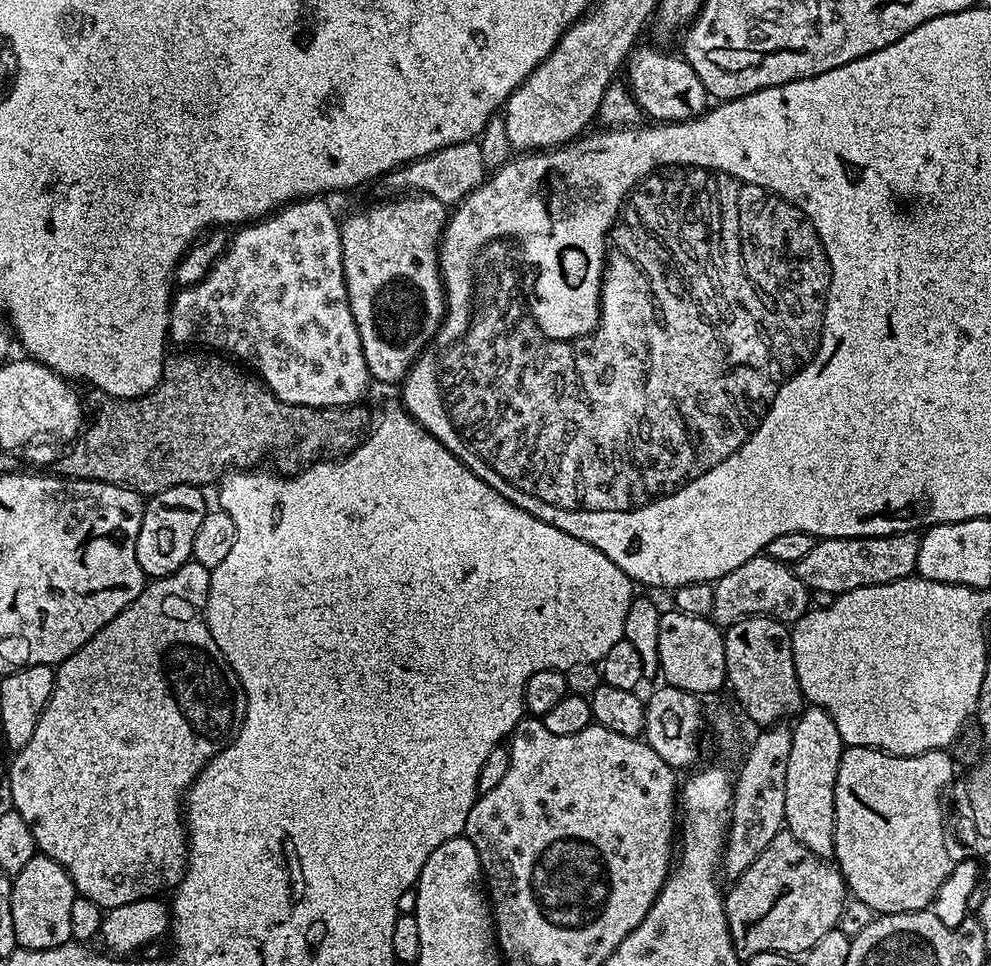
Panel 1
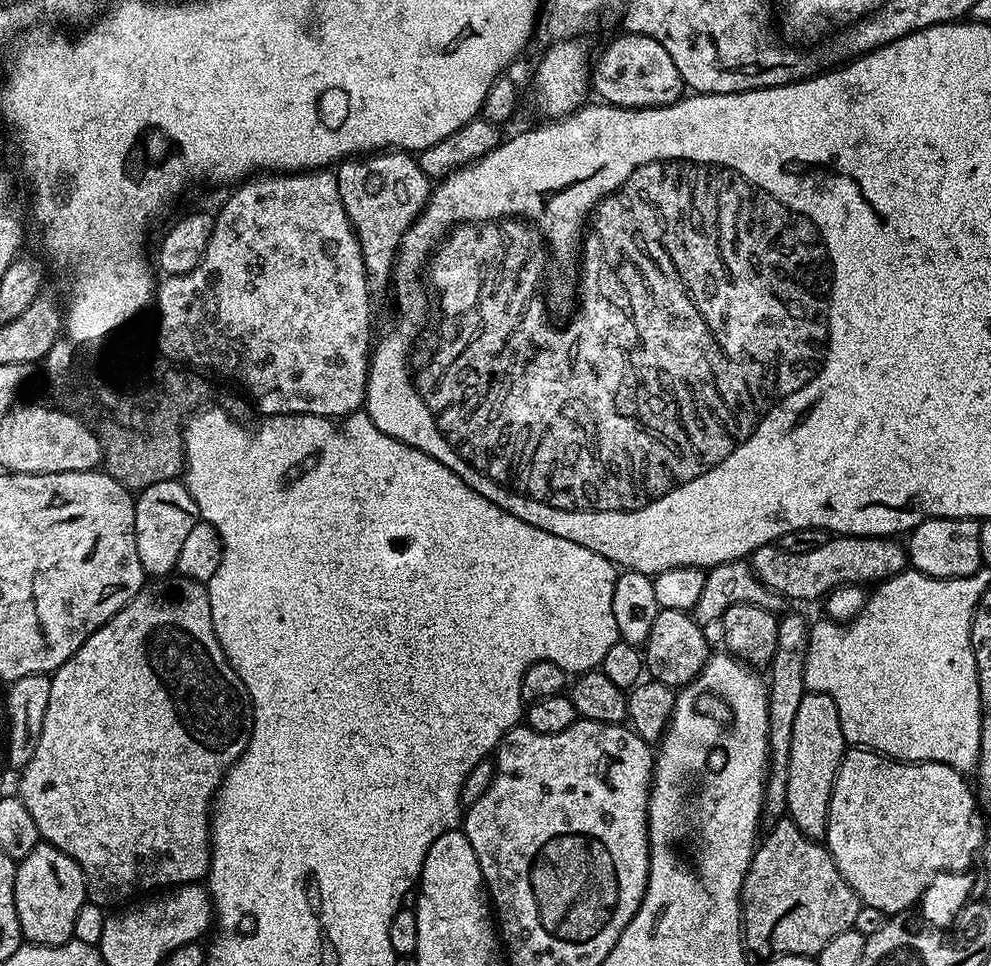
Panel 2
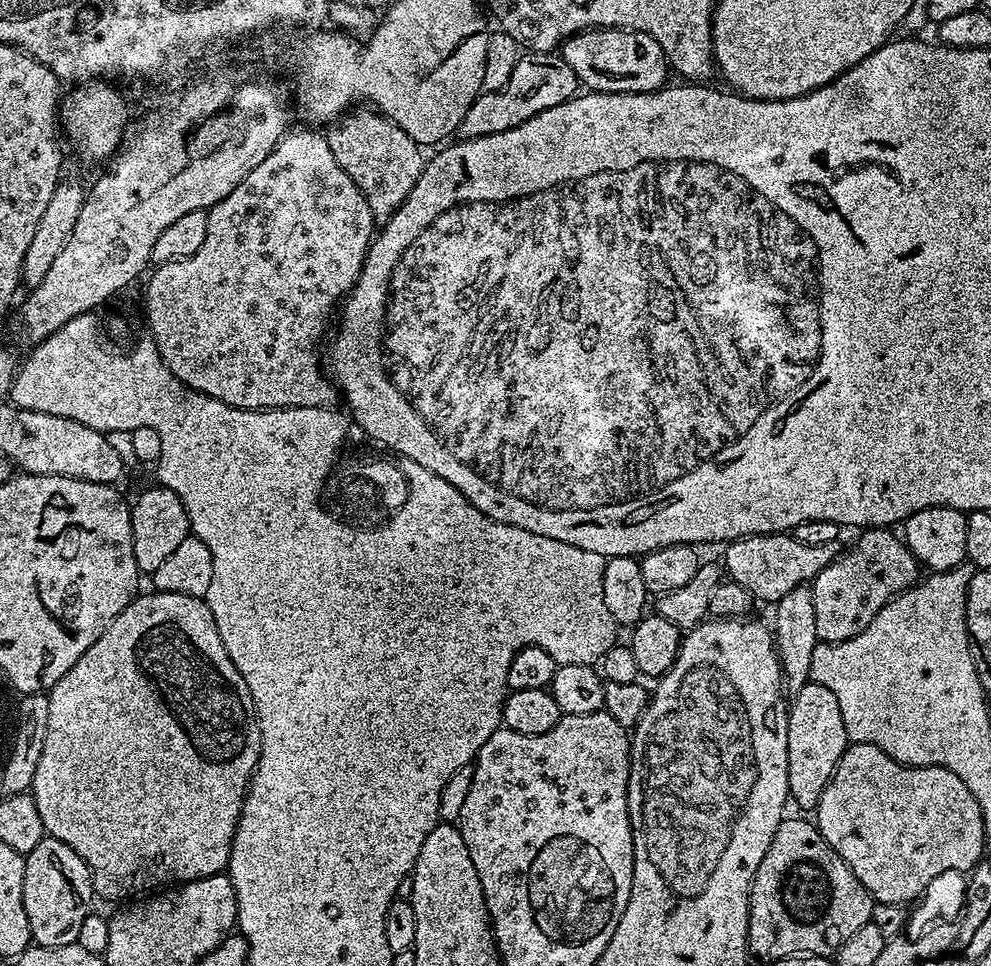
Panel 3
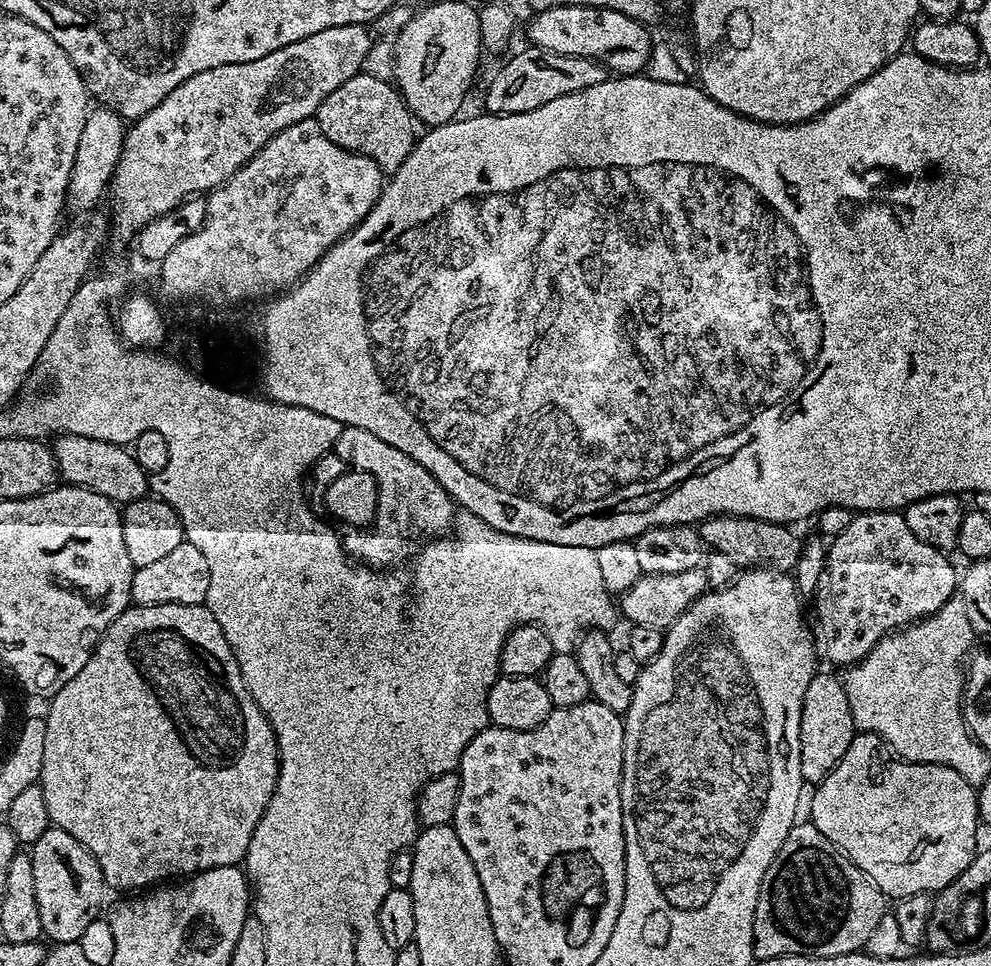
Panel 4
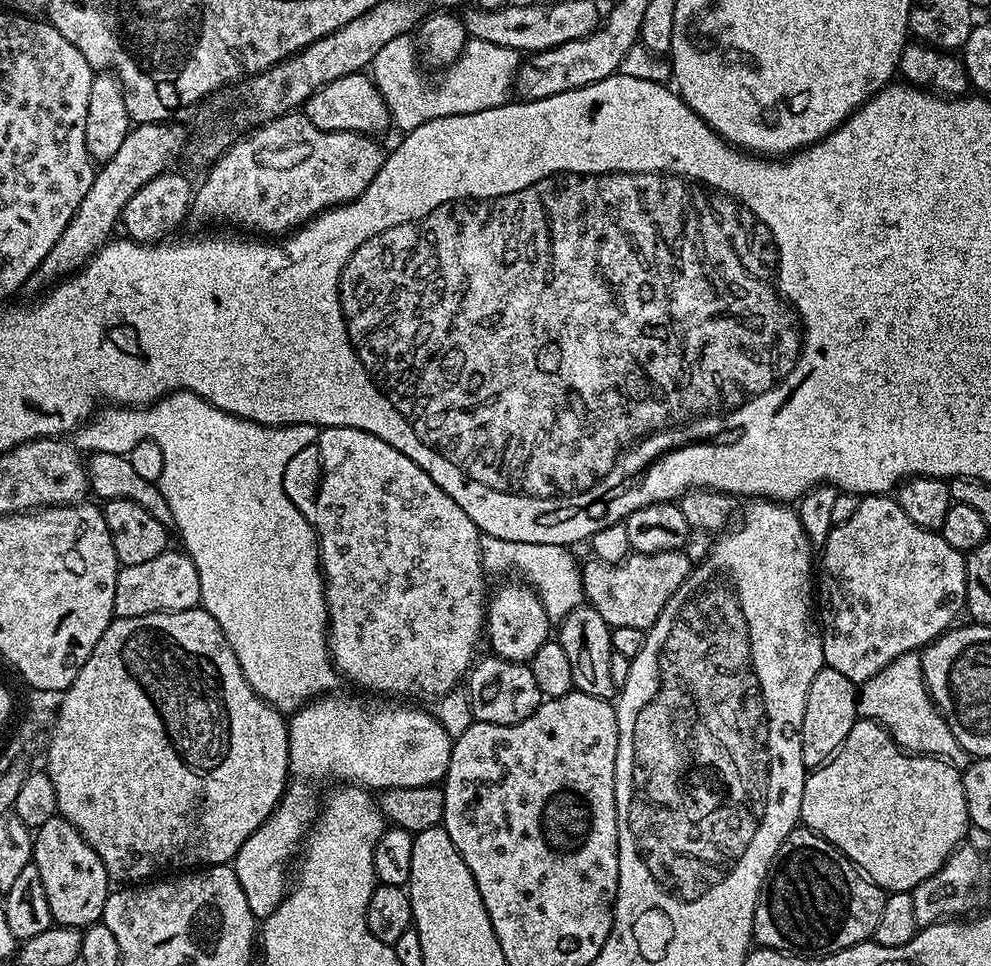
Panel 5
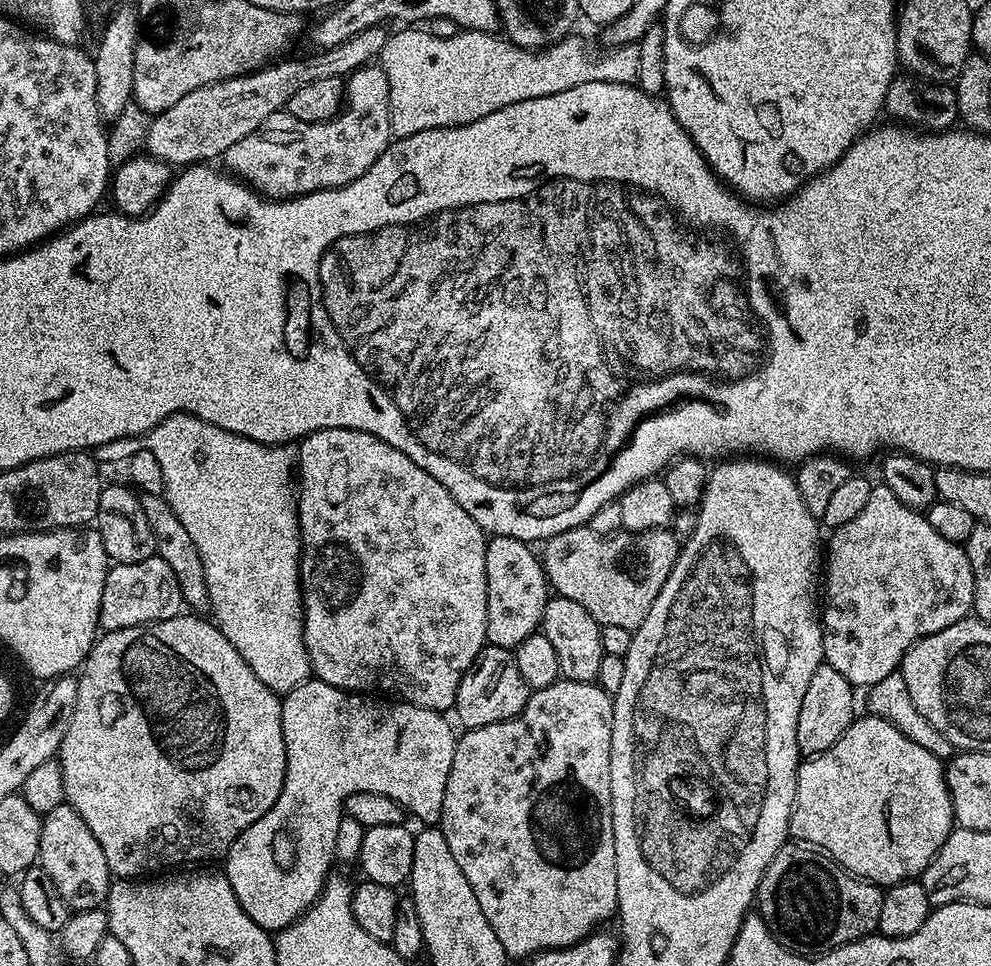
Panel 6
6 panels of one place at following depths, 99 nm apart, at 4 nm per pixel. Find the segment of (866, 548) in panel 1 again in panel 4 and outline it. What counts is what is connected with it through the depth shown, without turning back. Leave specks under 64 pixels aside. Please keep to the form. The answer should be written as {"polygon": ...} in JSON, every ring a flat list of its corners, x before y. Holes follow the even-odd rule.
{"polygon":[[712,516,708,520,700,521,698,531,711,551,726,554,729,565,740,570,763,566,774,568,777,572,791,573,800,557,801,537,796,537,787,524,750,520,747,516]]}

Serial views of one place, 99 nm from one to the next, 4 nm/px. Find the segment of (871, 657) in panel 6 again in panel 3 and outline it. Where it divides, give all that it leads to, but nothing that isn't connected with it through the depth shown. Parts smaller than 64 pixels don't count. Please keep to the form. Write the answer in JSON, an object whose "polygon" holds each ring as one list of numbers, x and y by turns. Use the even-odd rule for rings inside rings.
{"polygon":[[891,527,861,531,856,545,849,552,837,555,822,574,811,580,814,615,818,618,818,641,826,644,846,642,862,634,862,630,874,622,874,614,878,614,882,606,921,579,922,568,916,556,903,539,892,532,895,531]]}

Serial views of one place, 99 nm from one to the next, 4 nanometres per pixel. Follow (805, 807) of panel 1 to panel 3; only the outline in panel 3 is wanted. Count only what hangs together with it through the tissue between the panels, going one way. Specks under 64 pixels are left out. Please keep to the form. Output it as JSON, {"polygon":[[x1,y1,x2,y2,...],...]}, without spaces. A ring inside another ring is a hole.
{"polygon":[[804,684,791,697,788,709,788,795,793,805,815,809,849,743,838,698,826,686]]}

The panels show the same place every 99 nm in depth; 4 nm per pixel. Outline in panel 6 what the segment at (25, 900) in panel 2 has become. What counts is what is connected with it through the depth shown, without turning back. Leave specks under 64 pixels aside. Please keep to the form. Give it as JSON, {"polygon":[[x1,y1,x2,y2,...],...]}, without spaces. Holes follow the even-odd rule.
{"polygon":[[66,802,54,806,54,810,43,813,40,821,38,864,46,870,50,882,54,882,58,894,72,912,85,912,91,908,98,908,107,901,110,873,106,854,102,854,98,838,90,834,90,826,82,822,78,810,74,810]]}

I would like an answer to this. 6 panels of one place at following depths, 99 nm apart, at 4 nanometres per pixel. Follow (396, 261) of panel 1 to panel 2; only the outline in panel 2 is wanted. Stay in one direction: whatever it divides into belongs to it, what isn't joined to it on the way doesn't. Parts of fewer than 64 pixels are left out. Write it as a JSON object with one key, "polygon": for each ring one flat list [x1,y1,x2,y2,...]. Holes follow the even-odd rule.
{"polygon":[[381,150,367,158,349,158,335,169,334,175,338,194,342,194,342,206,346,206,346,214,360,243,368,287,373,293,380,292,389,287,400,240,428,205,433,181,420,169,415,155,399,150]]}

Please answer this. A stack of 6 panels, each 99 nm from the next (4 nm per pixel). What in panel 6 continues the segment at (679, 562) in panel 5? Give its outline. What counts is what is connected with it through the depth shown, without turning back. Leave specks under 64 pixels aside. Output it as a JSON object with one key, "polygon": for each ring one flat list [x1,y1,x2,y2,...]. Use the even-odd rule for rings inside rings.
{"polygon":[[581,526,543,541,542,563,544,574,555,595,574,598,574,602,586,606,586,610,590,610,590,614,601,626,609,624,635,630,644,621,646,614,650,614,650,606,654,606,654,598,658,598,662,586,666,586,666,578,670,578,670,570,674,570,674,562,680,556,681,547,668,528,645,532,619,530,602,537,592,532,588,526]]}

